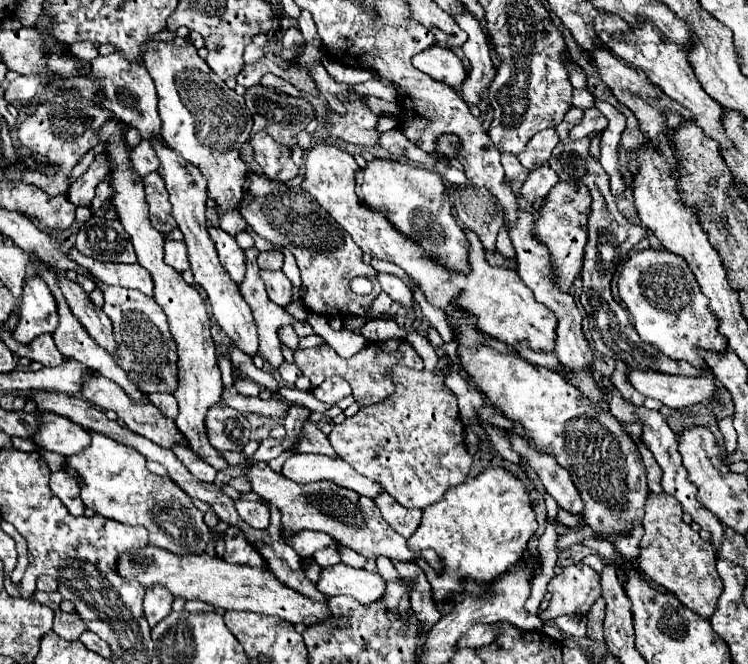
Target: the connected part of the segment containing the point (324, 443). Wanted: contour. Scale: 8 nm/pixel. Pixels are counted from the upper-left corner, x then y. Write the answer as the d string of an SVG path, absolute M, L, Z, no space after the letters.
M304 421L304 435L296 445L298 453L314 453L314 455L328 455L328 457L336 457L328 437L318 429L316 423Z

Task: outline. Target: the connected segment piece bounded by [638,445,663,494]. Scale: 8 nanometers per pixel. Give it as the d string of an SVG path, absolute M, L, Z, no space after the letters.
M638 445L638 449L640 449L642 459L644 459L644 467L647 473L647 484L650 492L656 494L663 492L661 487L662 469L658 463L654 461L654 457L652 457L652 453L648 451L646 445Z

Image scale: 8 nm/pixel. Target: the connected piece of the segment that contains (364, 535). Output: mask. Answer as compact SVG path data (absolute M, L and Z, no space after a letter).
M264 461L250 467L246 471L246 477L250 479L254 493L258 493L264 501L268 501L280 509L282 519L284 519L282 521L284 537L292 537L304 529L312 529L312 531L322 531L322 533L334 537L336 541L340 541L342 545L354 549L356 553L360 553L364 557L374 557L374 559L388 557L388 559L412 561L412 563L418 563L418 559L424 559L434 571L444 569L442 559L432 549L424 549L420 553L410 551L406 545L406 539L402 535L394 533L394 529L390 529L390 525L386 525L376 503L368 497L362 497L344 487L338 487L332 481L316 481L316 483L298 485L298 483L282 477L282 473L272 471L268 467L268 463L264 463Z

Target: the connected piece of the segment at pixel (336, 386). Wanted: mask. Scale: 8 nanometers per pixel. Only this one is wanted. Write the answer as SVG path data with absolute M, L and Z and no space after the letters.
M330 377L326 379L320 387L310 391L318 401L324 401L328 405L334 405L338 399L350 395L350 385L346 385L346 381L342 381L340 377Z

